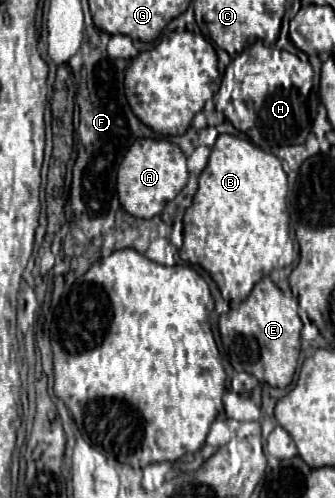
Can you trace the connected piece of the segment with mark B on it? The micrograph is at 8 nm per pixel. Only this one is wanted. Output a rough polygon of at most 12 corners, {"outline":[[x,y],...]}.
{"outline":[[221,134],[181,258],[225,300],[296,260],[281,160]]}

